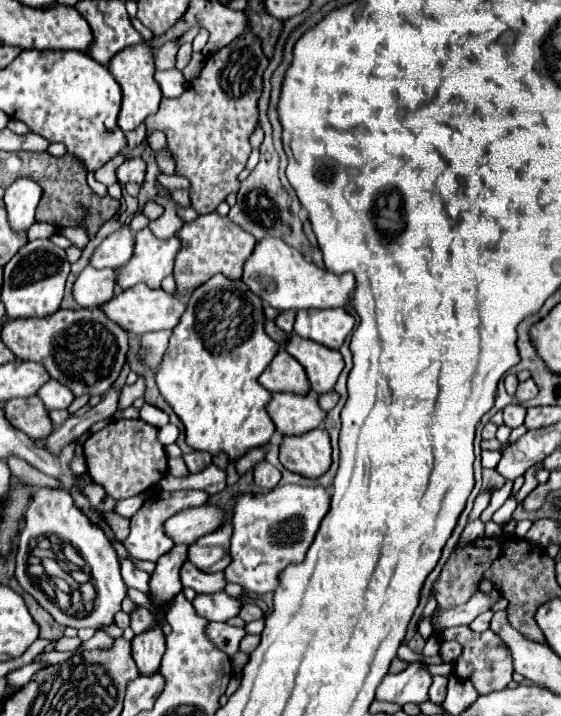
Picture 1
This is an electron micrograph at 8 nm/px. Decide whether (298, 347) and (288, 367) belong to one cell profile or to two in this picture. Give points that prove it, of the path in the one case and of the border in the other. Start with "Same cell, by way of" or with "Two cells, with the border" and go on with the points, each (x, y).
Two cells, with the border (285, 348), (304, 367), (304, 370), (306, 371), (309, 380), (311, 391)

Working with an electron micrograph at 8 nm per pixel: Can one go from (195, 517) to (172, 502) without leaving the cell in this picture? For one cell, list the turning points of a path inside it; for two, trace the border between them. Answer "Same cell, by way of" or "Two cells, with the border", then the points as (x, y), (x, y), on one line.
Two cells, with the border (175, 545), (172, 539), (166, 536), (163, 523), (170, 516), (180, 512), (180, 510), (203, 506), (207, 503)

